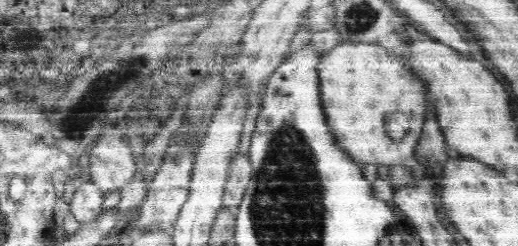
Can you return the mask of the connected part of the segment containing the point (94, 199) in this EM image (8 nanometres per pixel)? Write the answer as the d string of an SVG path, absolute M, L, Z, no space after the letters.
M90 179L87 183L82 183L71 195L69 210L80 226L96 220L96 216L102 212L105 193L99 184Z

